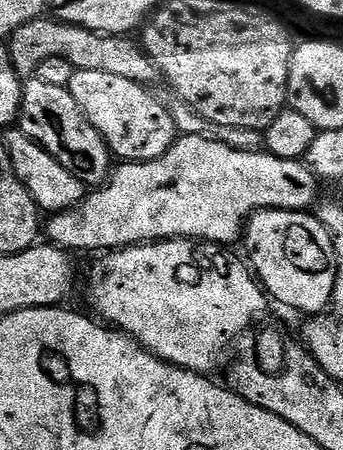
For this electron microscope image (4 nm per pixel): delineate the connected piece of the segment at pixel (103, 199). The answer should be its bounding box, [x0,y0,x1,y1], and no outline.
[47,134,319,252]

